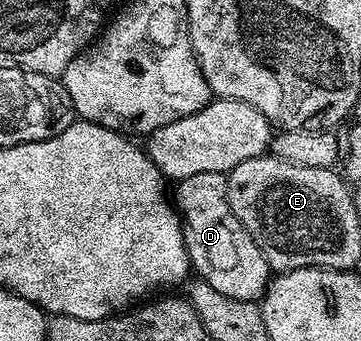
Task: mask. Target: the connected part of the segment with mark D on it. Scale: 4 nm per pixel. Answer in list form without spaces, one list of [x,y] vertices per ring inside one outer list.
[[[204,171],[204,175],[188,175],[188,179],[177,182],[172,193],[172,201],[178,210],[182,222],[182,238],[186,244],[186,250],[190,256],[190,264],[193,272],[201,280],[208,282],[220,295],[228,295],[232,299],[244,299],[257,302],[265,294],[271,280],[272,270],[266,256],[260,251],[260,247],[252,239],[252,235],[232,215],[230,204],[226,198],[227,174],[216,171]]]

